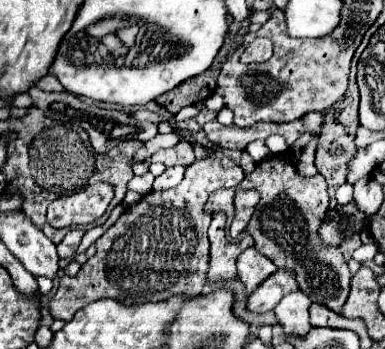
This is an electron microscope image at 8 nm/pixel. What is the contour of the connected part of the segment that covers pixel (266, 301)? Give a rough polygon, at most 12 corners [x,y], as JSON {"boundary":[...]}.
{"boundary":[[279,269],[247,299],[253,313],[271,311],[297,291],[295,275]]}

